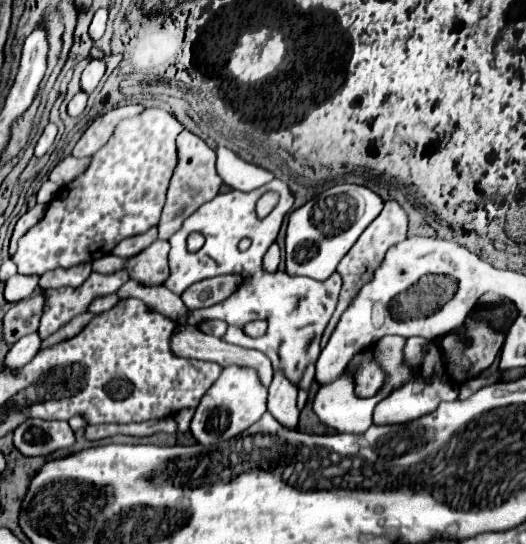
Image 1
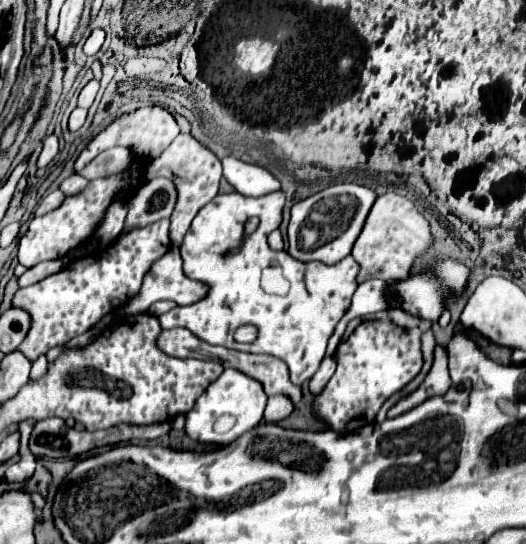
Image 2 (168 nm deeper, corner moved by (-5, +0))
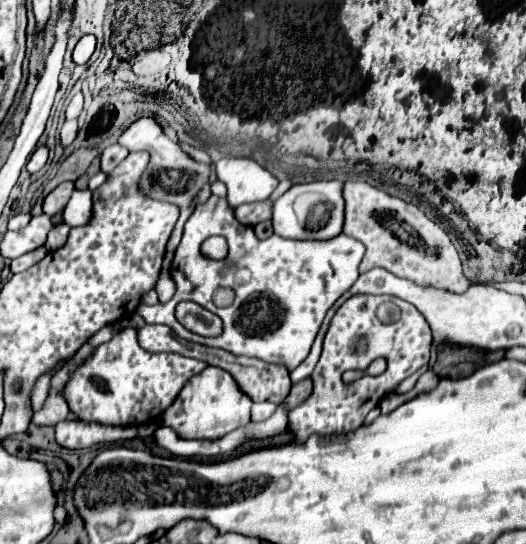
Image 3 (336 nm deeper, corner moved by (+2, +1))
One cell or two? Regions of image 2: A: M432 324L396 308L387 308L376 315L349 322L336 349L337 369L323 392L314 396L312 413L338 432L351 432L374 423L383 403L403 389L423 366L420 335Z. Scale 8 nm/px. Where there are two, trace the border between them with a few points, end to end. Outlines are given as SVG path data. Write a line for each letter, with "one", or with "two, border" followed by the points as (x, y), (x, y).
A: one

